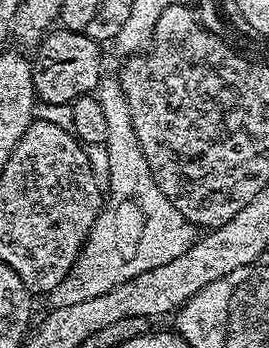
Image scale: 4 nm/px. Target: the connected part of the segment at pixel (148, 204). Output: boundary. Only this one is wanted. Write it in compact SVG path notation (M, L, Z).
M101 79L98 98L105 111L106 126L109 127L104 152L110 165L110 182L104 205L95 226L80 251L70 273L47 295L52 308L74 306L86 298L109 293L117 284L129 281L138 274L152 270L163 263L178 258L198 239L195 224L184 218L174 204L158 189L150 166L134 133L134 122L130 117L130 106L120 88L119 79Z

